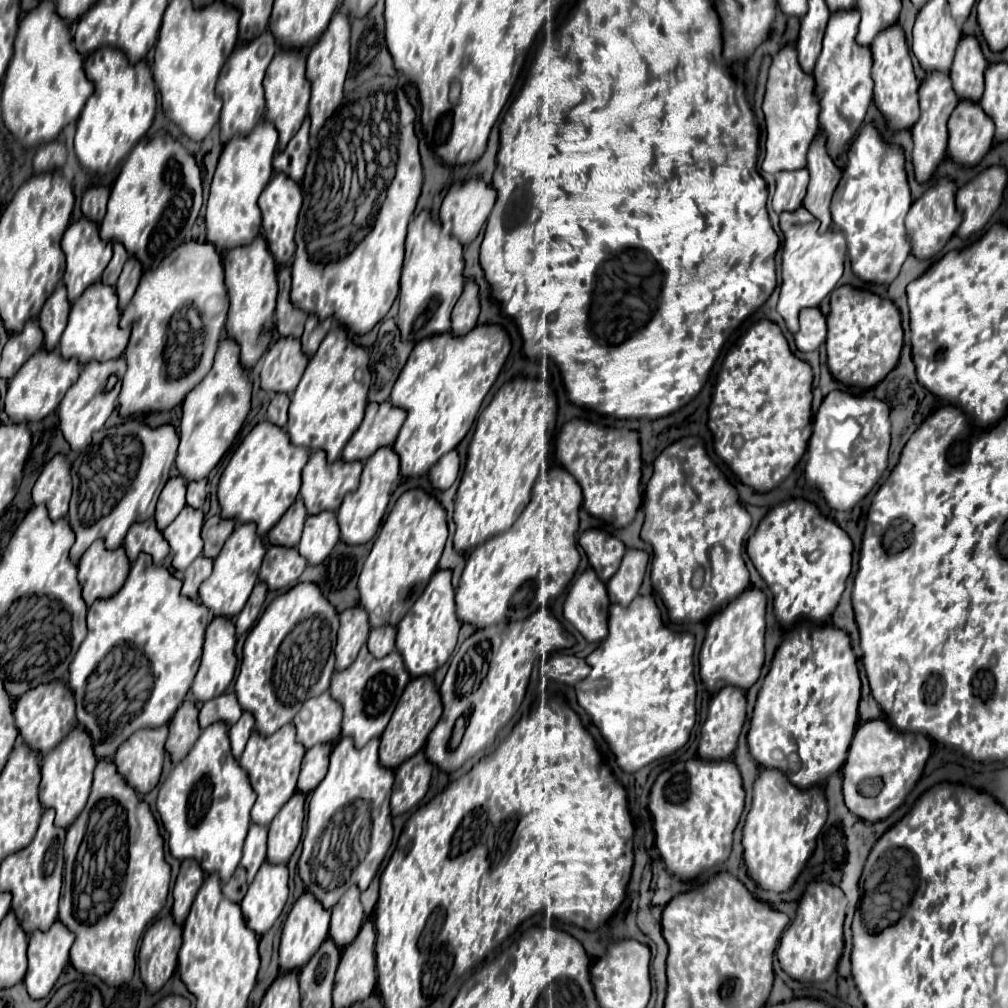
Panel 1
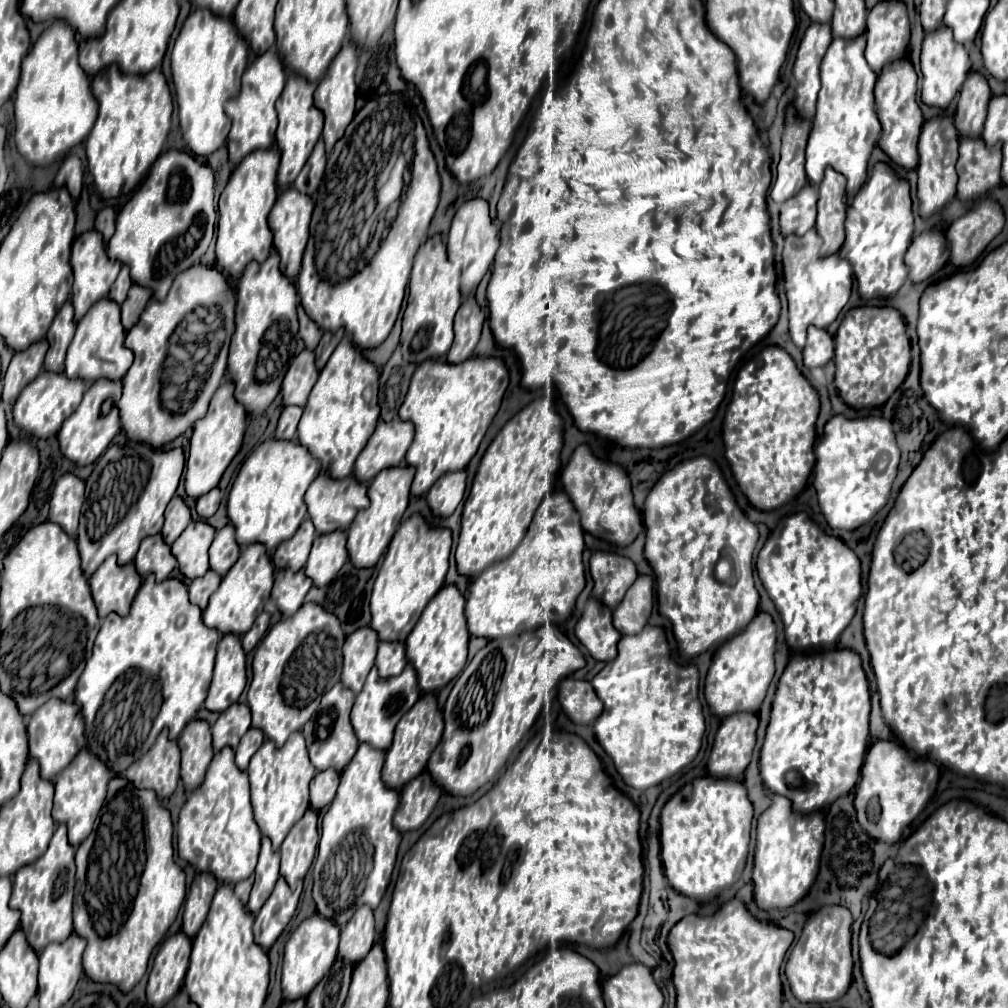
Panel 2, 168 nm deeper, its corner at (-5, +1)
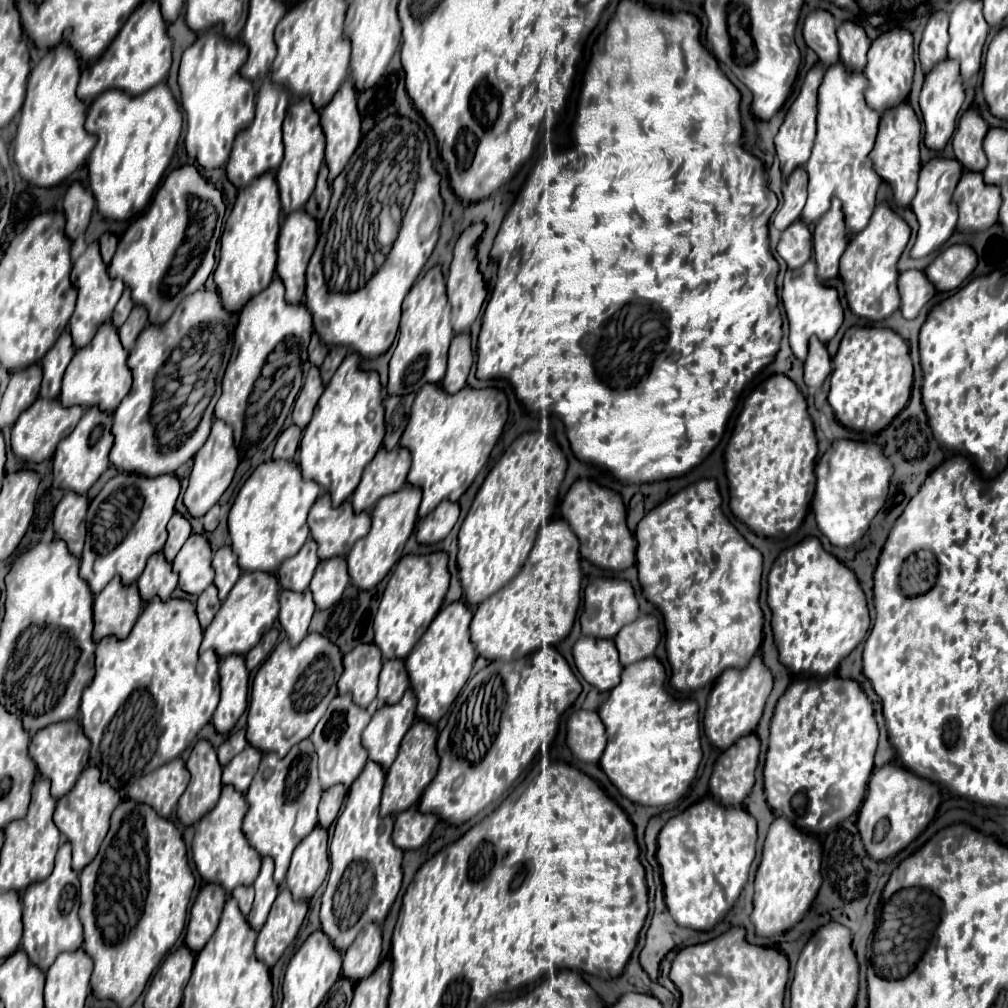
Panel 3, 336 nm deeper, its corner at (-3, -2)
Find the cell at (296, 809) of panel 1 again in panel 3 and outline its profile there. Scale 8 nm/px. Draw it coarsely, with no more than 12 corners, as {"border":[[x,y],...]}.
{"border":[[316,827],[294,851],[286,887],[310,901],[330,869],[328,831]]}

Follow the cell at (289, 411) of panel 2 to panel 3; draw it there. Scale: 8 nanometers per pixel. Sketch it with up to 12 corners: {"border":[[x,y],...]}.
{"border":[[292,425],[276,441],[274,459],[294,461],[302,429]]}

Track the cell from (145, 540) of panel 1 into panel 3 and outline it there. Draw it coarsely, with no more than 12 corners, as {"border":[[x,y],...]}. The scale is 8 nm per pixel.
{"border":[[162,553],[148,559],[138,579],[140,597],[168,601],[178,577]]}

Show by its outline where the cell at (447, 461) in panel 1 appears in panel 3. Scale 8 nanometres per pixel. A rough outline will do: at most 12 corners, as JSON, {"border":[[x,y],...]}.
{"border":[[442,501],[418,523],[420,545],[440,543],[458,519],[458,505]]}

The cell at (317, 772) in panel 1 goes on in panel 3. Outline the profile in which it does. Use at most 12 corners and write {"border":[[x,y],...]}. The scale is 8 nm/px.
{"border":[[346,787],[324,791],[318,807],[320,825],[328,829],[342,809]]}

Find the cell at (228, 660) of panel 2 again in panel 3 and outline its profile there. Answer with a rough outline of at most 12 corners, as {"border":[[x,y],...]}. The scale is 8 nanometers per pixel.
{"border":[[244,657],[220,663],[214,727],[228,735],[248,705]]}

